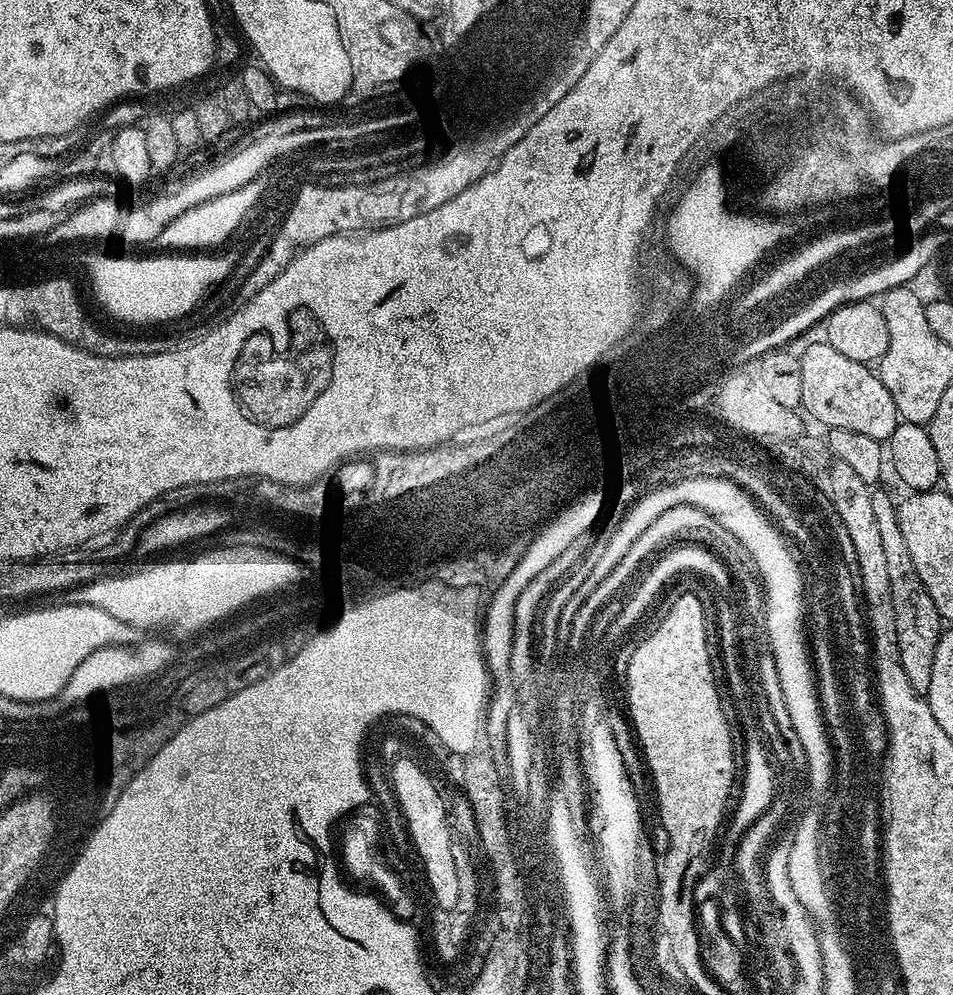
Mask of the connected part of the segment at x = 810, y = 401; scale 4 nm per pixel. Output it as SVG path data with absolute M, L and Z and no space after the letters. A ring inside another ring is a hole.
M828 344L812 346L800 357L803 411L828 428L858 430L875 440L886 442L898 423L894 398L869 365L854 362L846 354L838 354Z

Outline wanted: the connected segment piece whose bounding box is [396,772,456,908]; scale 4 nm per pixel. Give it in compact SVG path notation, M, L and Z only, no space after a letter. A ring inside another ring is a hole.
M396 772L396 784L400 784L400 800L404 808L408 808L406 822L408 834L414 842L416 851L424 859L424 879L427 891L432 891L435 907L454 906L456 901L456 871L452 856L448 856L448 831L444 829L444 816L440 816L440 800L432 788L428 788L428 780L424 780L421 772L416 774L416 782L408 776L400 776Z

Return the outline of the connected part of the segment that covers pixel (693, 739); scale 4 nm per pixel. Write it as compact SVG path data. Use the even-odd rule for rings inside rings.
M685 590L676 601L668 608L668 613L664 616L664 621L660 625L653 627L648 633L648 642L640 647L638 658L632 660L632 710L638 717L641 735L648 744L648 752L651 757L651 764L656 768L656 776L662 783L662 798L664 799L664 817L670 821L670 831L672 831L672 857L665 860L665 865L660 872L660 878L664 882L664 904L688 904L688 896L684 896L684 888L696 890L696 885L701 879L700 867L704 864L704 859L708 856L708 851L713 851L717 843L718 835L714 833L714 823L726 816L724 807L728 804L728 795L732 792L732 732L728 729L728 720L724 717L724 712L720 709L720 692L716 689L718 676L712 673L712 656L708 653L708 628L704 625L705 601L691 590Z

